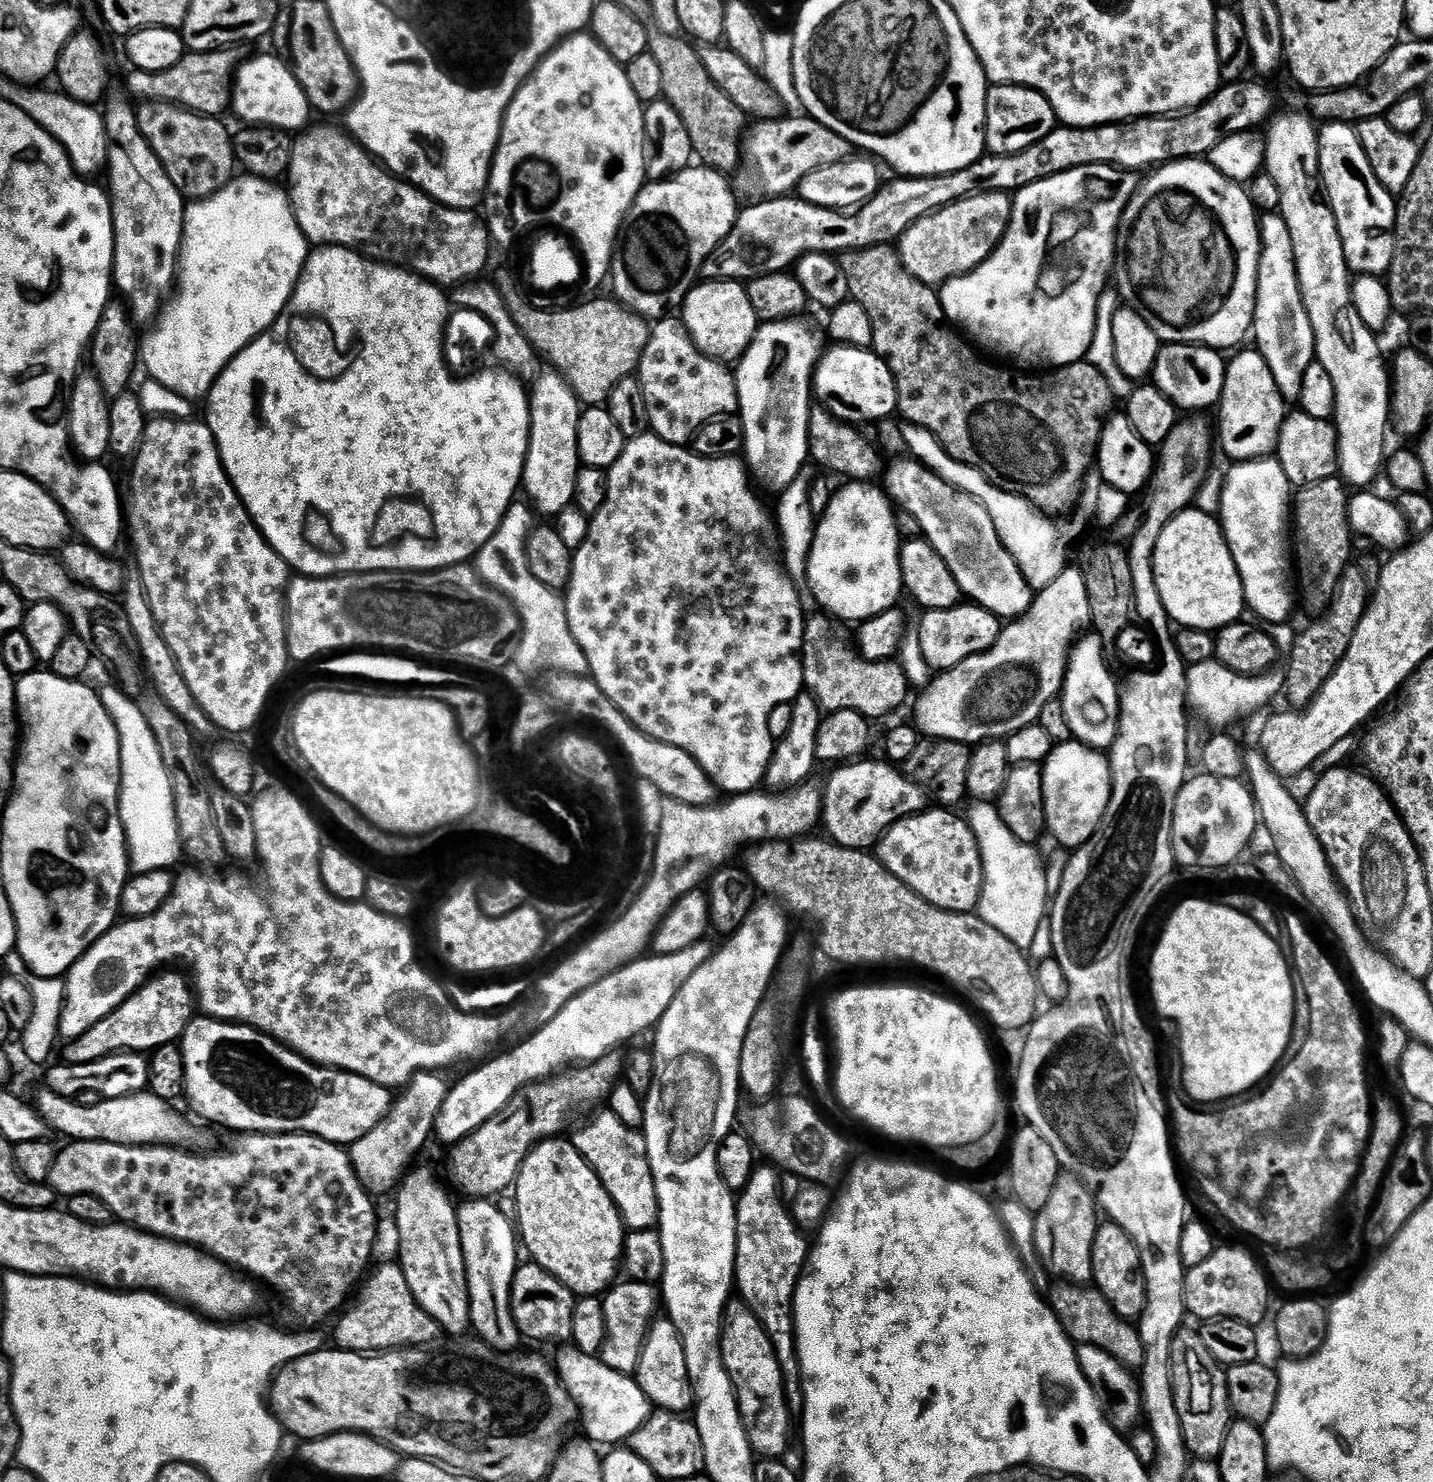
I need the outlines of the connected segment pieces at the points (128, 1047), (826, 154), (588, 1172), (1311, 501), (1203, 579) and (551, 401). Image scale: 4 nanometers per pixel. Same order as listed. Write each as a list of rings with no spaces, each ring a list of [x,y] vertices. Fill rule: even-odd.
[[[168,970],[149,979],[131,998],[122,1002],[122,1006],[90,1026],[86,1034],[82,1034],[77,1040],[67,1041],[63,1045],[63,1063],[98,1062],[98,1058],[115,1056],[118,1052],[148,1054],[163,1044],[177,1043],[187,1030],[188,1023],[194,1019],[194,992],[189,981],[185,977],[183,980],[176,972],[179,971]]]
[[[799,114],[800,116],[789,115],[787,118],[779,120],[762,120],[755,125],[756,129],[749,131],[746,136],[746,144],[748,140],[748,152],[752,155],[752,160],[756,163],[756,168],[760,171],[760,176],[764,179],[764,184],[769,188],[772,194],[788,194],[791,190],[799,189],[802,178],[806,178],[806,174],[810,174],[814,170],[818,170],[822,166],[830,166],[837,164],[843,160],[849,159],[853,155],[854,149],[850,142],[846,142],[846,138],[842,138],[842,134],[834,134],[834,130],[830,130],[826,126],[822,126],[822,122],[813,120],[807,114]]]
[[[553,1138],[550,1140],[541,1140],[539,1144],[533,1148],[531,1154],[527,1156],[522,1162],[520,1173],[516,1176],[514,1185],[514,1199],[516,1202],[516,1215],[514,1217],[515,1223],[518,1225],[518,1236],[524,1244],[528,1247],[528,1252],[531,1259],[538,1266],[542,1266],[554,1278],[558,1278],[561,1282],[569,1288],[577,1297],[583,1298],[586,1296],[599,1297],[601,1294],[608,1291],[613,1284],[617,1283],[618,1276],[616,1271],[621,1271],[622,1257],[624,1255],[624,1245],[626,1239],[626,1225],[624,1219],[620,1217],[620,1212],[616,1208],[616,1203],[610,1198],[608,1191],[602,1186],[602,1182],[598,1178],[598,1174],[586,1163],[582,1158],[582,1154],[578,1154],[578,1150],[574,1145],[564,1138]]]
[[[1340,478],[1323,480],[1317,484],[1309,484],[1308,487],[1299,489],[1294,496],[1294,568],[1298,573],[1298,588],[1304,591],[1304,604],[1308,608],[1324,608],[1327,609],[1333,601],[1333,597],[1337,593],[1340,585],[1341,577],[1345,573],[1345,568],[1350,564],[1348,555],[1352,552],[1352,540],[1354,541],[1354,533],[1348,523],[1348,502],[1350,499],[1349,489],[1346,487],[1345,481]]]
[[[1190,506],[1184,512],[1177,514],[1166,526],[1166,530],[1162,530],[1162,538],[1158,538],[1158,546],[1154,550],[1154,582],[1158,582],[1158,594],[1162,594],[1162,606],[1166,606],[1169,621],[1176,623],[1177,620],[1180,628],[1197,628],[1203,632],[1215,633],[1217,630],[1225,628],[1227,624],[1237,623],[1243,617],[1240,615],[1246,612],[1242,578],[1238,574],[1238,566],[1230,554],[1230,546],[1224,537],[1224,529],[1221,528],[1219,519],[1213,513],[1211,516],[1208,512],[1199,512],[1196,506]]]
[[[556,370],[544,372],[530,388],[532,432],[528,436],[528,457],[524,463],[523,491],[536,500],[535,511],[559,517],[576,499],[576,483],[582,467],[578,450],[578,422],[582,405],[571,384]]]

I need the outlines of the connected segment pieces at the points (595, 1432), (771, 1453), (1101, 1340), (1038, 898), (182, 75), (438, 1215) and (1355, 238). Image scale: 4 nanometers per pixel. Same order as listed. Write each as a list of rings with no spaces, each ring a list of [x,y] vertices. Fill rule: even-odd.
[[[560,1346],[554,1359],[557,1376],[560,1377],[568,1396],[578,1409],[579,1419],[584,1419],[583,1435],[597,1446],[620,1446],[646,1422],[650,1405],[646,1394],[631,1375],[610,1370],[599,1356],[586,1354],[575,1346]]]
[[[739,1298],[729,1299],[728,1307],[724,1309],[720,1353],[736,1391],[740,1417],[753,1453],[765,1460],[781,1459],[788,1448],[788,1431],[792,1428],[784,1375],[762,1322]]]
[[[1056,1282],[1052,1288],[1052,1296],[1050,1295],[1050,1303],[1065,1332],[1077,1345],[1098,1346],[1098,1350],[1106,1350],[1106,1354],[1113,1356],[1119,1364],[1125,1364],[1133,1370],[1143,1369],[1144,1343],[1139,1327],[1120,1317],[1114,1306],[1106,1302],[1106,1298],[1095,1286]]]
[[[1000,815],[971,817],[970,823],[984,867],[978,915],[987,924],[994,926],[998,934],[1010,938],[1014,946],[1028,950],[1040,932],[1040,923],[1043,920],[1045,923],[1050,908],[1050,882],[1044,873],[1045,861],[1035,852],[1037,849],[1033,845],[1010,834]]]
[[[235,51],[188,52],[180,59],[178,66],[170,66],[170,70],[133,71],[131,95],[140,96],[141,101],[161,100],[164,104],[176,104],[179,108],[187,108],[202,116],[223,117],[223,112],[227,113],[232,103],[234,77],[238,71],[238,59],[232,52]]]
[[[418,1168],[409,1171],[394,1192],[394,1197],[396,1196],[396,1232],[400,1235],[398,1263],[406,1274],[406,1282],[414,1298],[422,1306],[422,1310],[426,1310],[426,1314],[430,1314],[430,1318],[434,1318],[434,1322],[438,1322],[447,1335],[449,1332],[452,1338],[464,1338],[469,1335],[472,1319],[470,1318],[470,1298],[468,1297],[468,1279],[464,1269],[460,1223],[456,1217],[457,1205],[452,1204],[451,1198],[436,1182],[430,1169]]]
[[[1324,124],[1318,135],[1322,192],[1336,215],[1348,271],[1356,276],[1383,277],[1390,270],[1396,249],[1397,197],[1378,182],[1353,125]]]

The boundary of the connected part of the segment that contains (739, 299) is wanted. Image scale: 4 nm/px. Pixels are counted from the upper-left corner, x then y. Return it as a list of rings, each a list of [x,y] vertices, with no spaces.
[[[704,280],[688,291],[682,305],[682,319],[694,343],[711,360],[736,362],[752,345],[761,320],[750,306],[748,289],[738,280]]]

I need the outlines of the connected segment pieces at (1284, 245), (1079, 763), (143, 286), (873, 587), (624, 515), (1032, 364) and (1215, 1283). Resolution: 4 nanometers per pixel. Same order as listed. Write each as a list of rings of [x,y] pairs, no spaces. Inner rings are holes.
[[[1279,214],[1265,215],[1259,225],[1262,247],[1256,287],[1255,347],[1262,358],[1266,358],[1270,374],[1274,374],[1274,382],[1278,382],[1278,390],[1285,401],[1296,402],[1302,394],[1302,378],[1316,360],[1316,339],[1302,302],[1290,230]]]
[[[1060,742],[1043,765],[1044,823],[1064,850],[1085,844],[1100,828],[1112,797],[1112,766],[1103,751],[1079,742]]]
[[[113,91],[107,97],[102,108],[104,125],[108,135],[108,167],[106,169],[108,184],[106,183],[106,188],[112,201],[112,217],[116,231],[114,234],[112,278],[115,291],[119,295],[121,292],[125,296],[123,299],[130,307],[130,315],[133,321],[137,325],[151,325],[159,316],[166,297],[173,291],[174,281],[178,275],[186,198],[176,189],[174,182],[170,182],[170,178],[164,169],[164,163],[156,157],[154,150],[146,142],[146,138],[138,126],[137,105],[127,95],[124,97],[122,93],[115,92]]]
[[[848,482],[845,488],[837,487],[832,501],[824,514],[819,517],[816,537],[809,554],[809,585],[813,588],[814,598],[819,607],[829,616],[845,622],[863,622],[897,607],[904,588],[903,572],[900,569],[902,537],[892,513],[893,501],[883,487],[872,482]]]
[[[645,434],[642,436],[633,436],[625,443],[618,462],[614,462],[614,466],[607,469],[607,474],[608,493],[606,494],[606,502],[602,506],[602,510],[598,510],[598,514],[591,517],[588,533],[586,534],[586,542],[582,542],[582,546],[575,548],[572,553],[572,578],[570,583],[568,583],[566,595],[563,597],[564,609],[570,622],[570,630],[574,634],[577,642],[580,643],[582,654],[586,654],[586,662],[588,663],[588,671],[591,679],[595,680],[596,685],[602,690],[602,694],[606,694],[606,698],[610,698],[610,702],[614,702],[614,706],[618,706],[618,710],[622,715],[638,730],[642,730],[650,738],[661,740],[670,746],[678,746],[682,750],[689,752],[702,766],[702,770],[706,770],[706,774],[712,779],[713,784],[718,786],[721,793],[747,794],[759,789],[763,785],[760,783],[763,782],[764,775],[767,774],[768,768],[770,769],[770,765],[772,764],[772,753],[774,751],[772,715],[775,714],[776,708],[782,707],[783,704],[785,706],[791,705],[796,697],[805,691],[804,658],[802,653],[804,650],[806,613],[802,608],[802,603],[799,601],[799,592],[796,589],[795,582],[792,581],[791,574],[785,568],[783,559],[778,555],[777,525],[774,523],[771,515],[768,517],[768,512],[764,509],[763,502],[756,497],[756,492],[752,489],[753,481],[750,479],[750,472],[746,467],[745,461],[734,456],[706,458],[692,451],[691,447],[671,444],[655,434]]]
[[[1091,164],[1090,166],[1078,166],[1074,170],[1062,174],[1054,174],[1050,178],[1021,188],[1019,192],[1015,193],[1012,202],[1012,221],[1008,224],[1006,234],[1001,238],[998,247],[973,272],[965,272],[964,275],[955,276],[954,279],[939,285],[940,301],[949,321],[963,329],[977,345],[985,343],[985,349],[983,348],[985,353],[993,352],[996,356],[1009,356],[1010,359],[1025,364],[1028,367],[1025,369],[1028,370],[1055,370],[1065,368],[1067,364],[1081,363],[1087,357],[1088,347],[1094,338],[1096,317],[1101,311],[1100,295],[1103,294],[1104,287],[1108,284],[1108,275],[1111,274],[1112,263],[1116,260],[1116,227],[1120,224],[1120,216],[1122,220],[1128,205],[1133,203],[1138,192],[1138,180],[1136,184],[1136,180],[1132,176],[1135,175],[1131,171],[1121,170],[1110,164]]]
[[[1217,1247],[1215,1252],[1206,1258],[1206,1262],[1187,1269],[1184,1274],[1184,1306],[1189,1317],[1197,1316],[1197,1321],[1209,1320],[1237,1320],[1253,1326],[1260,1323],[1268,1316],[1268,1282],[1269,1277],[1262,1267],[1261,1261],[1256,1261],[1244,1248]]]

